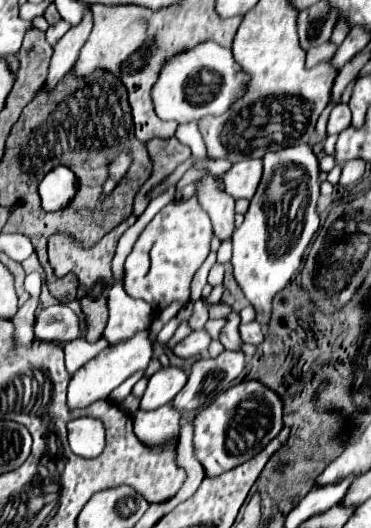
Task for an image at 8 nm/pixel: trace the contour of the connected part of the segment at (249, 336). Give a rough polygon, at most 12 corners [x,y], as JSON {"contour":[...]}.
{"contour":[[259,322],[241,324],[243,342],[261,344],[265,338]]}

